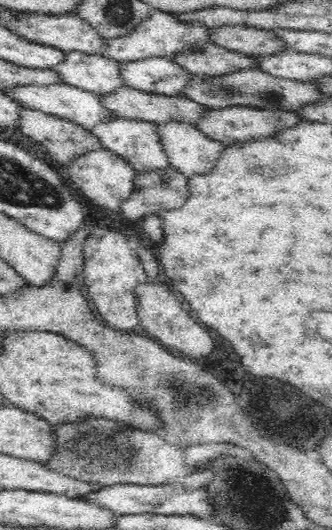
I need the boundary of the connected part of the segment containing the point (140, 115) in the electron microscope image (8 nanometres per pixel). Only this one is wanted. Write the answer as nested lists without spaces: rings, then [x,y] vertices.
[[[125,85],[118,87],[111,93],[97,95],[103,109],[110,111],[115,118],[129,120],[143,120],[156,124],[166,121],[179,120],[194,125],[196,119],[203,115],[203,111],[209,110],[207,107],[198,105],[194,101],[189,101],[184,95],[167,96],[162,94],[147,93],[127,87]]]

